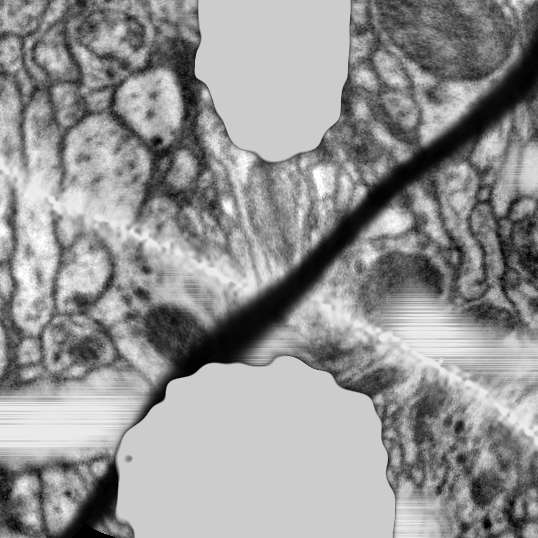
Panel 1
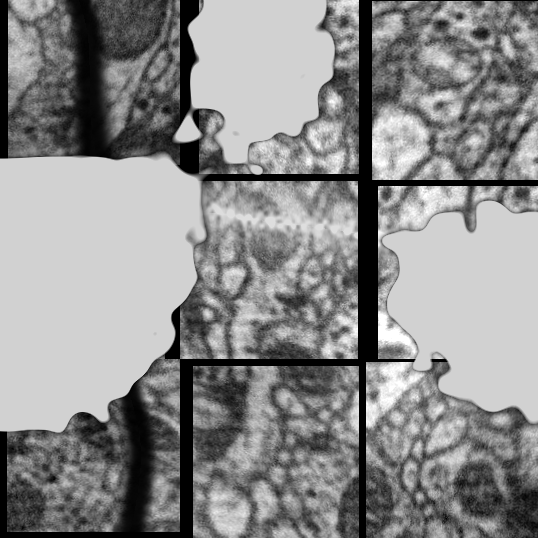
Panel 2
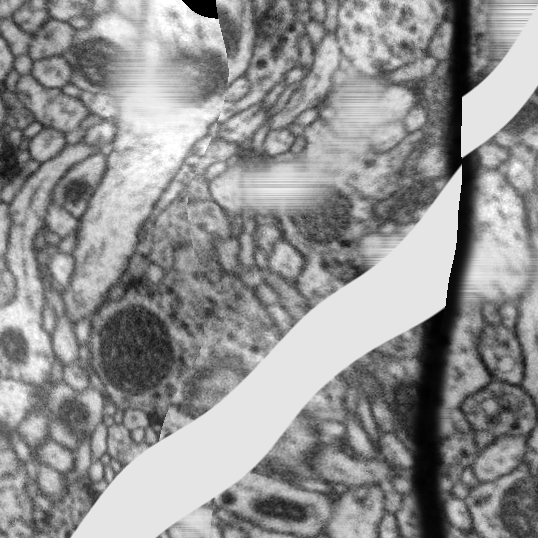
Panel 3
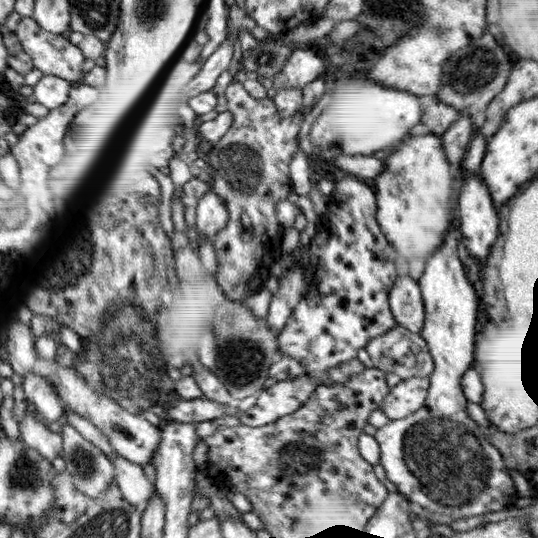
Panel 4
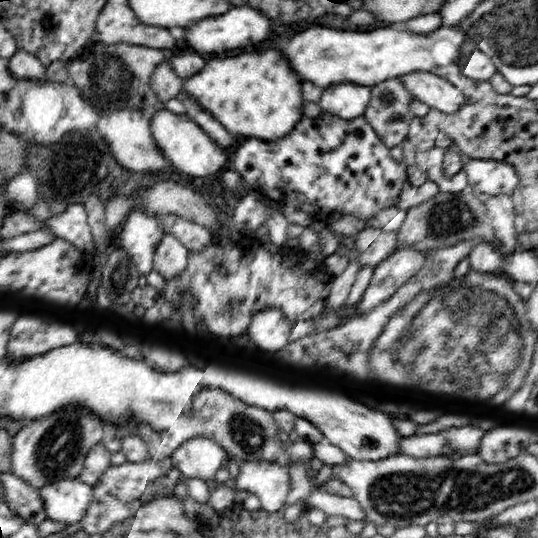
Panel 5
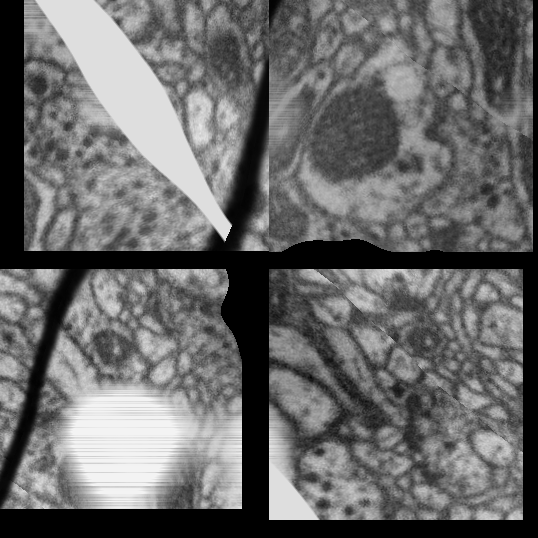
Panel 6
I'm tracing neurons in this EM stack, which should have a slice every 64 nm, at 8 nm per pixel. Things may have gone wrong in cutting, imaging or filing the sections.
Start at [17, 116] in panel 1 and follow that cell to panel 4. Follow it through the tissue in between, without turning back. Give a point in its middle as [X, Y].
[533, 134]

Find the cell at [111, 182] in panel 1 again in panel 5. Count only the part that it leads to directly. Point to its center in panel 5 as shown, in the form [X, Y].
[250, 94]

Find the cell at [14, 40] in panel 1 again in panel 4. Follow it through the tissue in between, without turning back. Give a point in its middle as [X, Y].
[526, 81]

